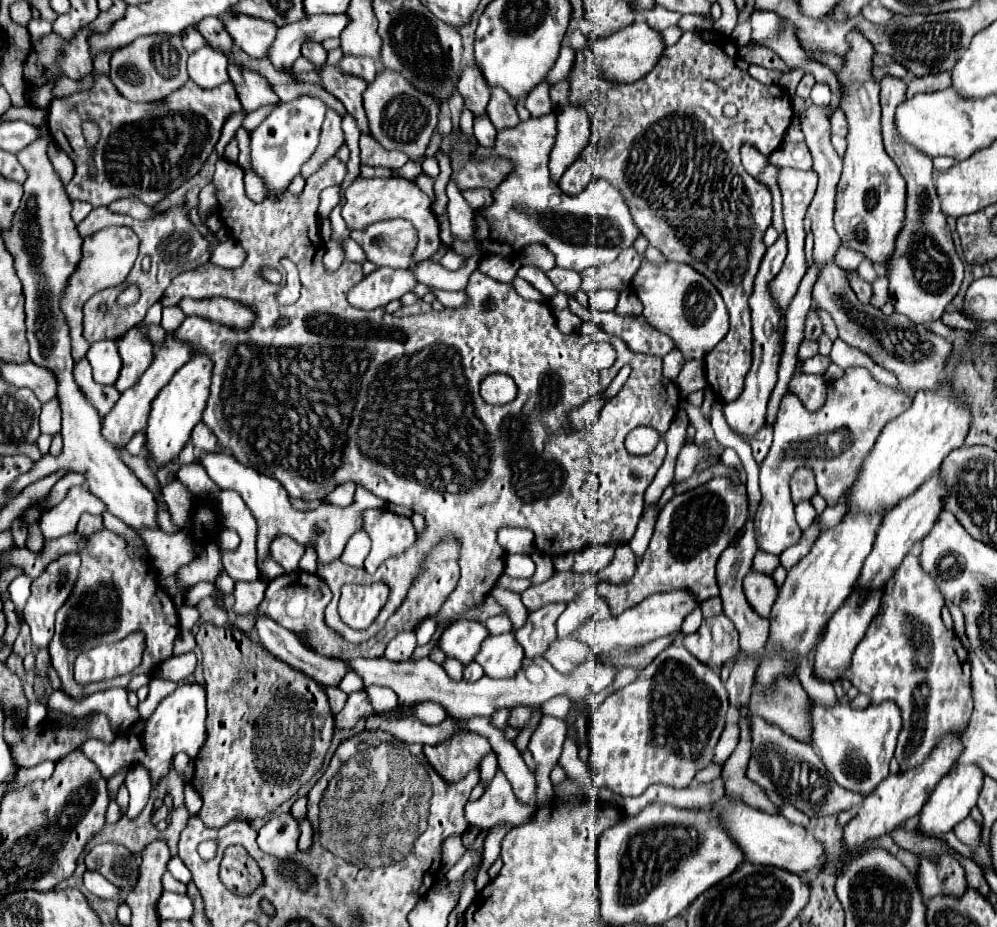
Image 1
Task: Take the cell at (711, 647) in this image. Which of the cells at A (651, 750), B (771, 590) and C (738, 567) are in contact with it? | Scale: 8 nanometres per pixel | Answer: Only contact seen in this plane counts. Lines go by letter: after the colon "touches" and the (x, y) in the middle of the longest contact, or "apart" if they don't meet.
A: touches (697, 657)
B: apart
C: touches (735, 628)

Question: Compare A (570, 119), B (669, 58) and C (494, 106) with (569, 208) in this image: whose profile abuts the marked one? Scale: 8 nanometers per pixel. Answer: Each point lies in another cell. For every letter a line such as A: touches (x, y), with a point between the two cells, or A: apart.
A: touches (553, 147)
B: touches (614, 187)
C: touches (509, 128)

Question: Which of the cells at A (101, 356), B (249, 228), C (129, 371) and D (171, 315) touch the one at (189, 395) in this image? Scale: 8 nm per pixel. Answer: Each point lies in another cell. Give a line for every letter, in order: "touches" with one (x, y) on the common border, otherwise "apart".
A: apart
B: touches (210, 379)
C: apart
D: apart

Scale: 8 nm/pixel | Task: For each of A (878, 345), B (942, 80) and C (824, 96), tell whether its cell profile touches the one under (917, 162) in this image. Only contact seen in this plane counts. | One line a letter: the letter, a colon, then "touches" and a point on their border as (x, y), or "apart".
A: touches (909, 318)
B: touches (906, 89)
C: apart

